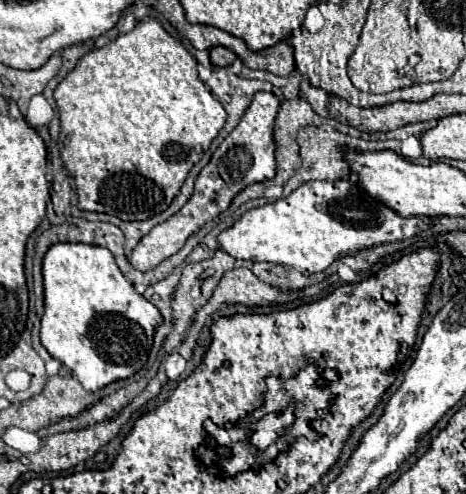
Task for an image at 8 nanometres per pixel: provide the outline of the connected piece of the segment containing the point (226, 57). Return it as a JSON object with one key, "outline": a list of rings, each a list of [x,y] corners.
{"outline":[[[213,47],[211,49],[211,63],[219,65],[219,67],[227,67],[237,59],[237,55],[233,51],[229,51],[227,47]]]}

